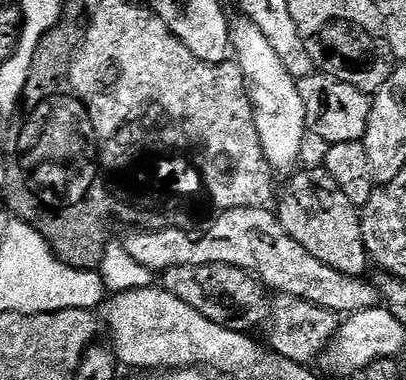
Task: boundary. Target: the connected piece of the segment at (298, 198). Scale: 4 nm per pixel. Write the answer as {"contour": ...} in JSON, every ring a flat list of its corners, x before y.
{"contour":[[324,168,303,169,291,178,293,181,289,183,278,208,286,235,290,235,290,239,298,239,298,243,302,243,314,259,322,259,326,267,334,267,334,271,340,271,342,275,364,277,370,269,370,258,362,239,361,210,342,195,342,187,330,179]]}

